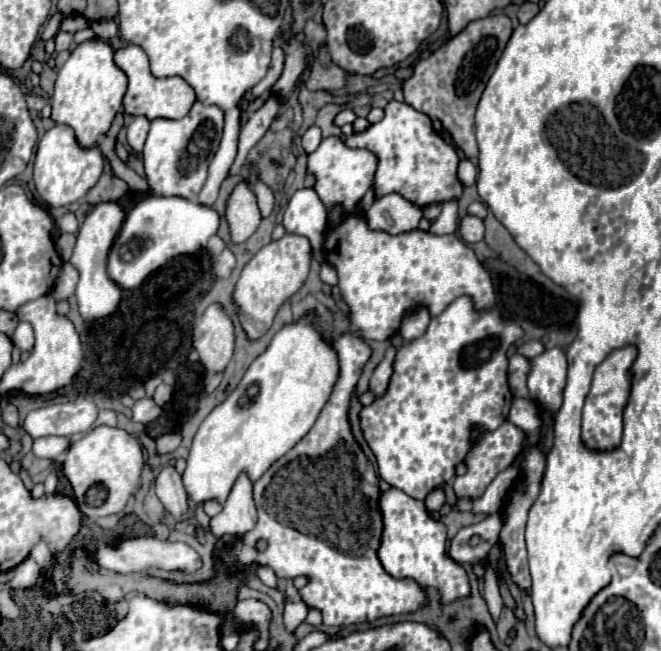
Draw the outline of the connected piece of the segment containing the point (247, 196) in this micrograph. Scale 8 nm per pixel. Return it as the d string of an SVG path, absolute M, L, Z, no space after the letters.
M241 180L233 188L233 192L227 200L225 220L227 220L233 244L245 242L261 224L261 212L257 208L257 196L255 196L255 192L247 180Z

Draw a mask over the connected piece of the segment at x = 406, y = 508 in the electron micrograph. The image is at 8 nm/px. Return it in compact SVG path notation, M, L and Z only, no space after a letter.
M389 488L379 496L379 510L383 516L383 534L377 556L391 576L413 578L421 586L439 586L445 602L469 594L467 572L447 556L445 524L433 520L423 502L409 498L397 488Z

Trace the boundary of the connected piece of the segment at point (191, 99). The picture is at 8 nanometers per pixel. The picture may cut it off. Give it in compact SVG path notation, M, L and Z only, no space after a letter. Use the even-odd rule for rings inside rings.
M127 44L125 48L115 50L115 64L127 74L129 88L123 98L123 110L131 116L145 116L149 120L155 118L183 118L191 106L195 104L195 90L183 80L183 78L155 78L149 70L149 60L147 54L135 46Z

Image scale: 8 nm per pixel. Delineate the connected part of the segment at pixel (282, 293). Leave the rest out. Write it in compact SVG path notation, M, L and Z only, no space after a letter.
M285 234L281 240L273 240L263 246L243 268L241 278L233 290L233 302L237 306L239 322L249 340L261 338L273 324L273 318L281 304L301 290L307 280L311 262L311 246L305 236Z

